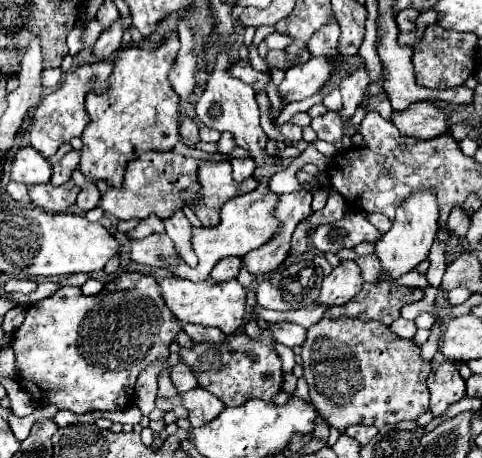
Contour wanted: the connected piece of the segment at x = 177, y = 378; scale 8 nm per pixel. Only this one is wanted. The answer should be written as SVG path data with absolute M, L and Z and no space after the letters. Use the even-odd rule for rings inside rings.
M178 363L178 365L172 369L170 377L172 377L172 381L174 381L174 385L176 385L176 389L178 389L180 393L186 393L186 391L198 387L196 375L194 375L192 369L190 369L188 365L184 365L184 363Z

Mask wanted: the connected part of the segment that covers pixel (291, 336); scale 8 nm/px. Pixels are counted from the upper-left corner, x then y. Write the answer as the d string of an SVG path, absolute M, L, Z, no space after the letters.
M276 323L272 325L272 339L286 347L298 347L306 339L306 329L296 323Z

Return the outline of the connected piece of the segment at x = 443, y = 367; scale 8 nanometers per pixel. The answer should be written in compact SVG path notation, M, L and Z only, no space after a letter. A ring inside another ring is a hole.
M444 361L434 367L434 371L428 377L428 389L430 389L430 413L434 417L444 415L452 403L460 401L466 395L464 379L460 377L452 361Z

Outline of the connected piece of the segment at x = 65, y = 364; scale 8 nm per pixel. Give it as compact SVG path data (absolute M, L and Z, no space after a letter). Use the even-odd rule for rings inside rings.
M124 271L120 275L116 275L112 281L108 281L104 285L104 289L98 293L98 295L92 295L92 297L84 297L80 293L78 287L64 287L64 289L58 289L52 297L46 297L34 305L30 305L26 309L26 319L24 323L14 331L12 335L12 349L14 349L14 355L16 355L16 367L20 371L20 385L30 393L32 401L36 405L56 405L58 409L68 409L72 413L90 413L90 411L120 411L124 409L126 405L132 403L132 397L134 397L134 385L136 385L136 379L138 375L154 361L158 359L168 359L170 355L170 345L176 341L176 335L182 331L180 327L180 321L174 319L174 315L168 311L164 299L160 299L160 287L156 283L156 279L152 275L144 275L144 273L130 273L130 271Z

